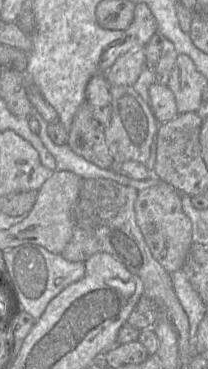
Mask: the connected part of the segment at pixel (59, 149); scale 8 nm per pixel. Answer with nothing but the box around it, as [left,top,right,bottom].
[35,112,160,191]

